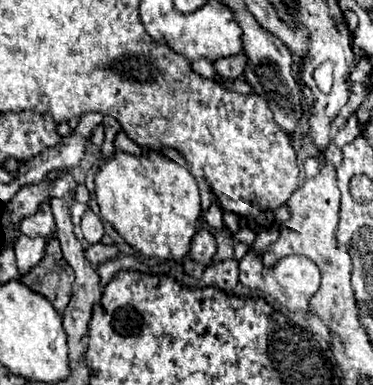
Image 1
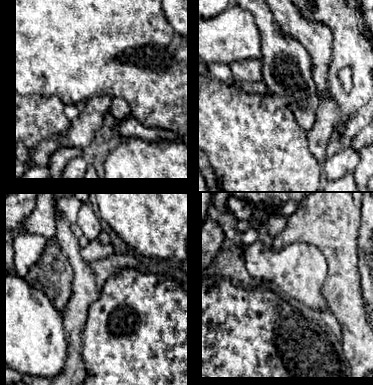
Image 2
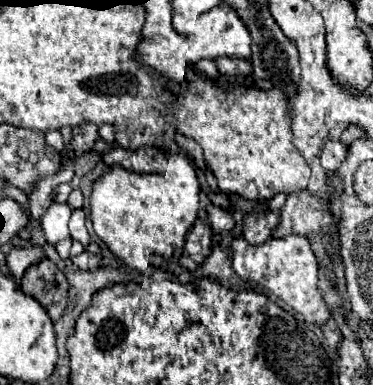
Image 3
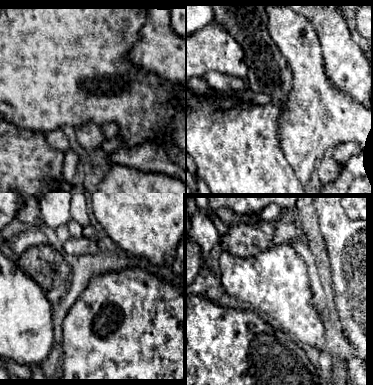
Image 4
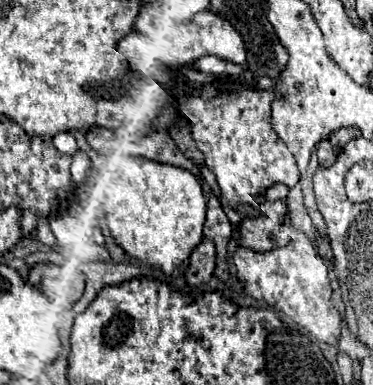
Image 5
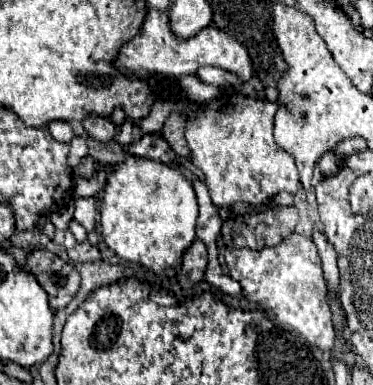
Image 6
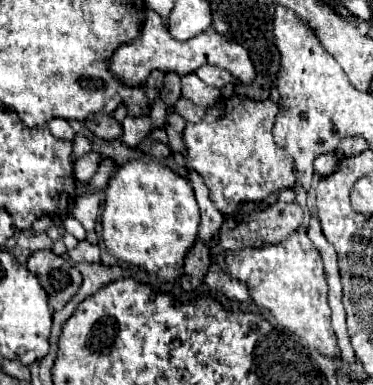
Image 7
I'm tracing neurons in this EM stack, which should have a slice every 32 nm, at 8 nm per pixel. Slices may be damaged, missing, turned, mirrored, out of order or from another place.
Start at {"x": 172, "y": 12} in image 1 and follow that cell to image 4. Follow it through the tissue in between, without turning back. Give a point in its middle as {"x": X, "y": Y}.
{"x": 159, "y": 52}

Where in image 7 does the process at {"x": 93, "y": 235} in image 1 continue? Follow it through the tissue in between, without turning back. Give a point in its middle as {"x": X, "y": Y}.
{"x": 86, "y": 209}

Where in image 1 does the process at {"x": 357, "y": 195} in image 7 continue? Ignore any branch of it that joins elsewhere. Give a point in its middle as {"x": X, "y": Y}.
{"x": 362, "y": 188}

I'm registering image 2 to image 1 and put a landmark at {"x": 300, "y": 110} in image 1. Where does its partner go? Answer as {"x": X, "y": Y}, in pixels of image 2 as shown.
{"x": 320, "y": 112}

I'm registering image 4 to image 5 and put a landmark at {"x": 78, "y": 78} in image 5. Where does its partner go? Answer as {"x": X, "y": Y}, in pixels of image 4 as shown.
{"x": 72, "y": 76}

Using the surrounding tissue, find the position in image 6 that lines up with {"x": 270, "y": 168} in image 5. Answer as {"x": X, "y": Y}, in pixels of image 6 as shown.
{"x": 274, "y": 179}

